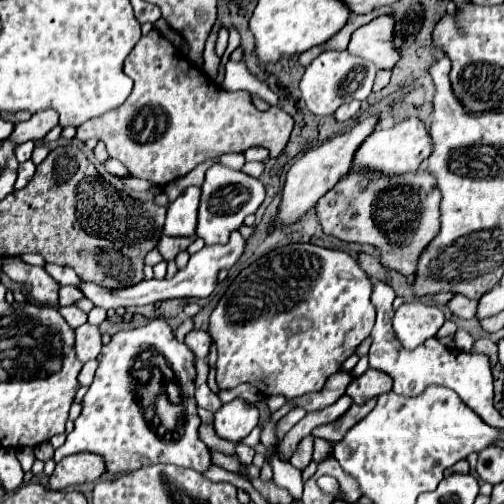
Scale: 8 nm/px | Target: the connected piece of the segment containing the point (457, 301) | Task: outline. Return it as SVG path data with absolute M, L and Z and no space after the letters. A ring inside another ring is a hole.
M456 295L456 297L448 303L450 311L452 311L455 316L466 317L466 319L470 319L470 317L476 315L476 305L478 305L478 301L464 297L464 295Z

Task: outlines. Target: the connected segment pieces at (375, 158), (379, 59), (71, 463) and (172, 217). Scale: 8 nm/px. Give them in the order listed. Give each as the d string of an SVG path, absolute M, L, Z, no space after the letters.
M408 117L388 129L376 129L362 145L360 151L356 153L354 159L354 169L360 167L372 167L384 173L404 173L404 171L416 171L424 159L430 157L432 153L432 137L424 123L418 117Z
M388 15L376 17L372 23L354 31L352 41L348 45L348 51L352 51L352 55L358 55L362 59L372 61L378 69L392 69L400 61L400 49L394 45L394 25L396 25L396 21Z
M76 453L70 457L64 457L52 477L50 477L50 487L54 491L72 487L72 485L82 485L100 479L106 473L104 459L96 453Z
M188 187L176 201L168 205L164 233L170 237L194 235L198 203L200 203L200 187Z

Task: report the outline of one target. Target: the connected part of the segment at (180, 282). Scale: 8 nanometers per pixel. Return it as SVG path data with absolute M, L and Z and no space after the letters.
M234 231L226 245L206 245L200 253L194 253L190 257L188 265L184 269L180 269L172 279L164 279L164 281L150 279L150 281L138 283L136 287L126 287L126 289L120 289L120 291L110 291L110 289L100 287L100 285L96 285L92 281L80 281L78 289L96 307L104 307L104 309L118 309L118 307L130 307L130 305L148 305L148 303L158 303L158 301L166 301L166 299L208 297L216 287L218 271L220 269L230 269L242 257L244 247L246 247L246 239L238 231Z

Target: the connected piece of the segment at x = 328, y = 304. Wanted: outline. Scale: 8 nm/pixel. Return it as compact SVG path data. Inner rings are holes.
M294 243L294 245L278 247L278 249L270 251L268 255L260 257L256 263L252 263L250 267L240 271L240 275L230 283L230 287L226 289L226 293L222 295L222 299L218 301L218 305L214 307L214 311L210 315L208 333L212 335L212 339L214 339L216 347L218 347L218 361L216 361L216 383L218 383L218 389L234 389L240 383L250 383L264 397L284 395L286 399L294 399L294 397L302 397L302 395L312 393L312 391L320 391L324 387L326 379L330 375L334 375L334 373L338 373L342 363L370 335L370 331L374 327L374 317L376 317L376 311L374 311L374 307L370 303L370 295L372 295L372 283L370 283L368 275L360 269L358 261L354 257L350 257L348 253L344 253L344 251L332 251L332 249L316 247L316 245L310 245L310 243Z

